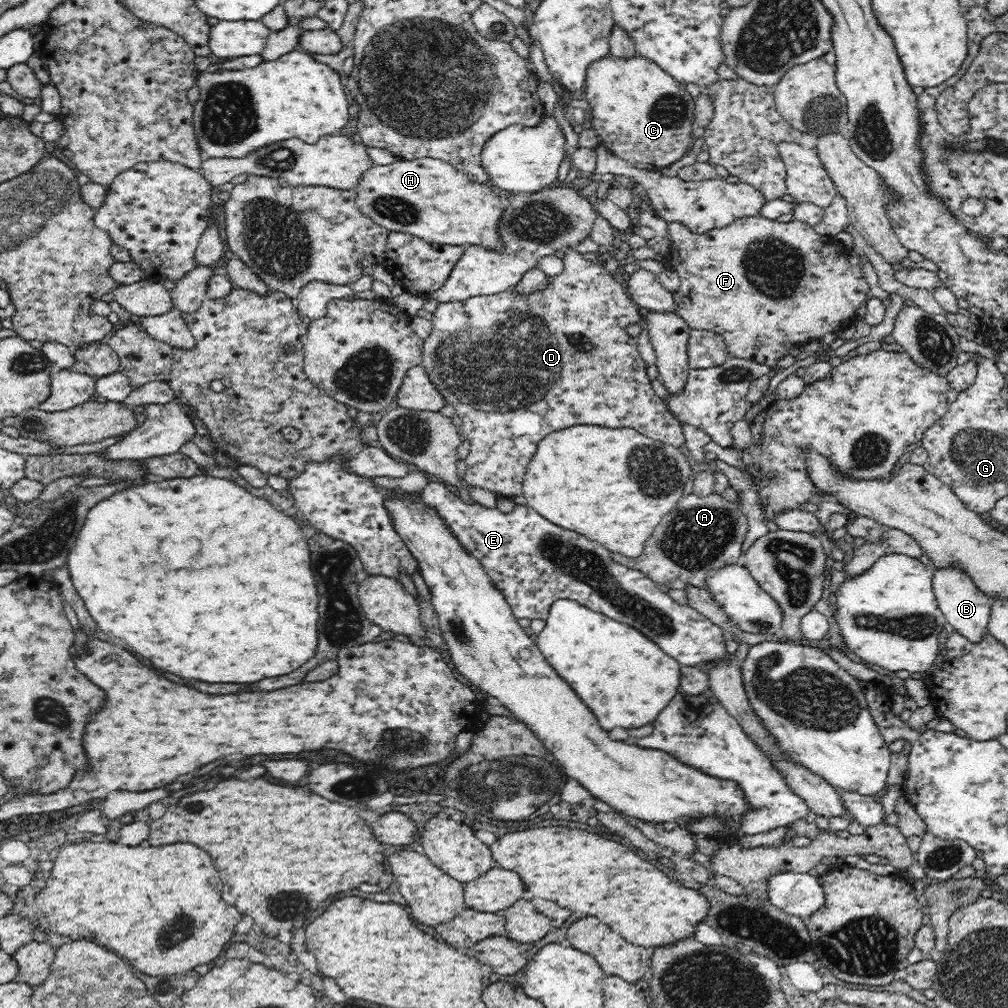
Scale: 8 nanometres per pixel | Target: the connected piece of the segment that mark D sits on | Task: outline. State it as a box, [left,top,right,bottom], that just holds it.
[422,246,685,498]

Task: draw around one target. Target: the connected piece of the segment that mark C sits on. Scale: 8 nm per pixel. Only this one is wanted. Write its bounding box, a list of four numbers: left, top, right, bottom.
[579,54,695,171]

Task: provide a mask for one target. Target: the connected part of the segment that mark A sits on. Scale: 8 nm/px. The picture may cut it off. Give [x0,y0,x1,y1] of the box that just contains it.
[611,492,748,592]

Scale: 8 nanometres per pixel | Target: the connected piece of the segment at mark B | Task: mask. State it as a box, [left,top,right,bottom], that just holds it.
[931,567,992,642]

